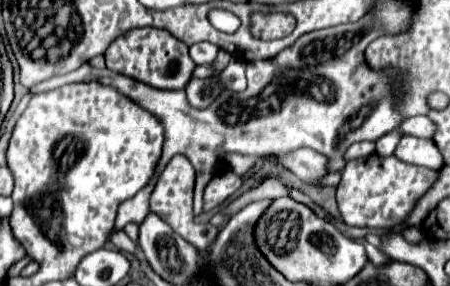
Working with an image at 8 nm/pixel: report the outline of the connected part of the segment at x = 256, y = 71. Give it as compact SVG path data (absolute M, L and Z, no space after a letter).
M337 25L337 27L329 27L329 29L321 29L321 31L311 31L307 35L301 35L301 39L297 39L291 47L285 47L279 55L275 55L275 59L263 59L263 61L251 61L247 63L247 89L241 93L223 89L215 101L205 107L205 109L197 109L191 107L187 103L185 90L162 90L155 87L149 87L145 83L139 83L131 77L125 77L121 73L113 73L109 69L95 69L89 63L85 63L83 67L61 75L61 77L53 77L47 79L43 83L37 83L35 87L29 89L29 93L39 93L39 91L47 91L47 89L55 89L61 87L65 83L89 83L89 81L99 81L103 85L109 85L113 89L117 89L121 95L125 95L127 99L131 99L133 103L137 103L139 107L143 107L145 111L149 111L151 115L155 115L165 129L165 143L163 143L163 153L157 161L155 174L150 183L129 201L125 201L119 207L117 219L115 219L115 231L121 231L127 223L137 223L141 225L145 221L145 217L149 215L149 197L154 190L156 182L163 172L165 165L169 163L169 159L177 153L185 155L191 165L195 167L197 173L197 181L195 181L195 201L193 201L193 213L199 215L201 207L203 207L203 189L205 185L211 181L211 177L215 175L215 171L223 169L221 163L221 155L223 153L243 153L243 155L281 155L299 147L311 147L315 151L319 151L321 155L327 157L327 173L339 173L343 171L345 165L337 165L337 159L341 159L345 155L345 151L349 149L351 143L355 141L377 141L381 135L393 131L395 127L401 125L401 115L393 109L395 105L395 97L391 93L391 81L385 73L371 73L371 69L365 65L363 59L363 35L367 35L367 31L363 31L363 27L359 25Z

